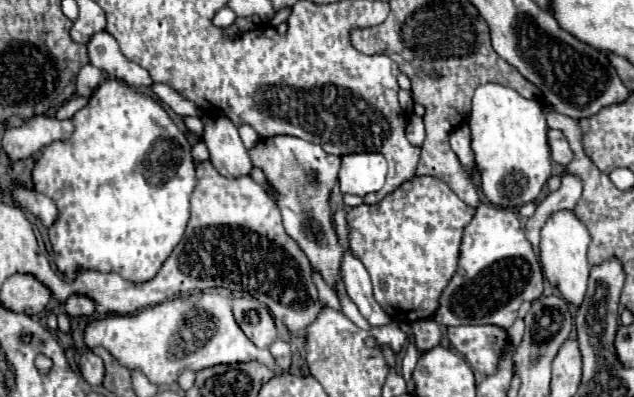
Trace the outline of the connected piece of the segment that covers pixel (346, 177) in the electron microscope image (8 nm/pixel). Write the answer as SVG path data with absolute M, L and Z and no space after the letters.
M347 154L341 158L339 186L343 194L365 196L383 188L387 162L381 154Z

